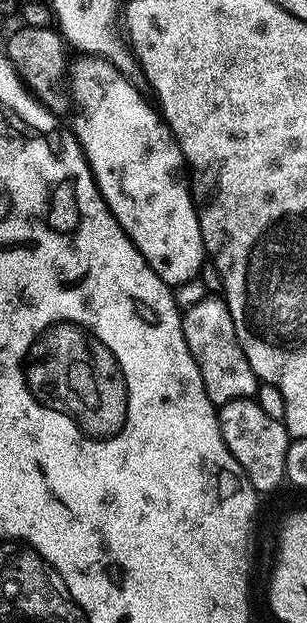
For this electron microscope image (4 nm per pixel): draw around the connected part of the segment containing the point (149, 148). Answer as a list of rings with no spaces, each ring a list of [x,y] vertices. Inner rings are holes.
[[[86,56],[78,65],[76,62],[71,75],[71,87],[77,118],[71,122],[71,128],[119,227],[123,227],[143,259],[147,259],[151,271],[155,271],[163,283],[178,287],[188,281],[196,282],[201,266],[207,261],[197,207],[193,203],[191,181],[179,143],[173,138],[173,132],[159,116],[158,110],[150,102],[149,106],[144,95],[132,84],[134,82],[130,78],[124,77],[116,67],[100,58]]]

